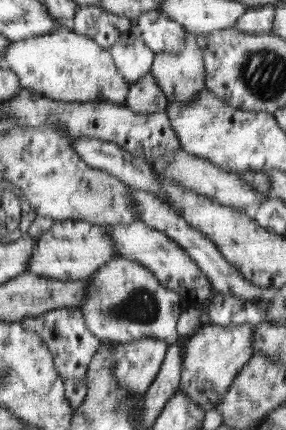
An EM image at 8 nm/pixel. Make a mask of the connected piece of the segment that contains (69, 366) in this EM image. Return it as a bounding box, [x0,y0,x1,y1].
[20,307,102,381]

